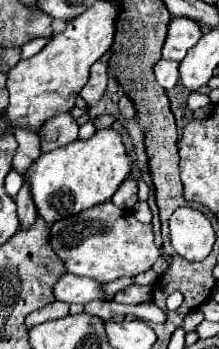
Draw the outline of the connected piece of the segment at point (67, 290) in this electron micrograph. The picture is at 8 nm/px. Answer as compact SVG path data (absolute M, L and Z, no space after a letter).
M63 274L53 288L53 296L55 300L73 304L73 302L81 302L87 304L91 300L99 300L103 298L99 292L99 282L91 280L91 278L83 278L83 276L73 276L73 274Z

